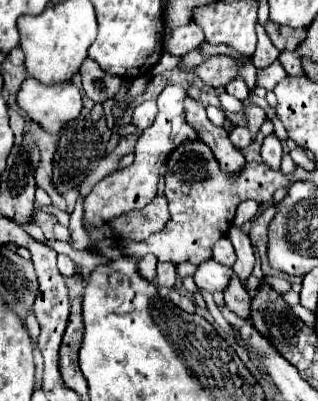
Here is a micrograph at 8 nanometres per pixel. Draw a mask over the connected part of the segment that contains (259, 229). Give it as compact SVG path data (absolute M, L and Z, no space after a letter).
M271 205L271 207L267 207L267 209L253 221L253 227L251 227L251 231L249 231L249 237L251 237L253 245L257 247L257 251L259 251L259 255L261 255L261 261L263 261L263 273L265 273L265 275L283 277L283 279L287 279L287 281L291 281L291 283L301 283L301 277L283 275L281 271L271 269L269 263L267 263L267 251L265 251L263 245L267 245L267 227L269 227L269 223L271 223L273 217L275 217L275 207Z

